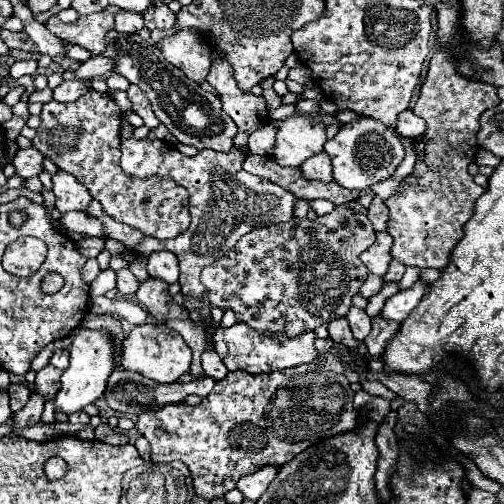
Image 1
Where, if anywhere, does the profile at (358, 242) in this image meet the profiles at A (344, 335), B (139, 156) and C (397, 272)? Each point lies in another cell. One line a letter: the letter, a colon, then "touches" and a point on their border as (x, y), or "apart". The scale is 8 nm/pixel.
A: touches (336, 318)
B: touches (235, 245)
C: apart

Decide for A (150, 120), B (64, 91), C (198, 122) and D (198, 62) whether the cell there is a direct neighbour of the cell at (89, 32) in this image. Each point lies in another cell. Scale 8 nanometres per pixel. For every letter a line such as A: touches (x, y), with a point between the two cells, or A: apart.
A: apart
B: apart
C: touches (105, 40)
D: apart

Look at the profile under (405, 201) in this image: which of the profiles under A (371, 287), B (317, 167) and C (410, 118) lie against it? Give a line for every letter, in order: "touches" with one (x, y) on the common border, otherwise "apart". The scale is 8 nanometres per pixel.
A: apart
B: apart
C: touches (425, 123)

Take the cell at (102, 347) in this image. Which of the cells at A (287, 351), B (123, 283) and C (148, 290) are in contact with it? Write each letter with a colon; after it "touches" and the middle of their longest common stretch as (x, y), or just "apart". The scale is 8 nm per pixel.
A: apart
B: apart
C: apart

